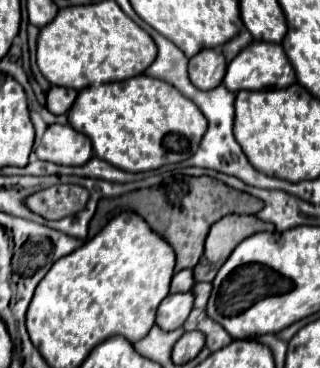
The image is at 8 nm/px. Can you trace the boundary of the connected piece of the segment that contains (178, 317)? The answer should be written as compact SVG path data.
M185 292L185 294L169 294L159 310L157 310L157 318L155 318L155 324L169 332L169 330L175 330L175 328L181 328L183 322L187 320L189 312L193 308L193 294L191 292Z

